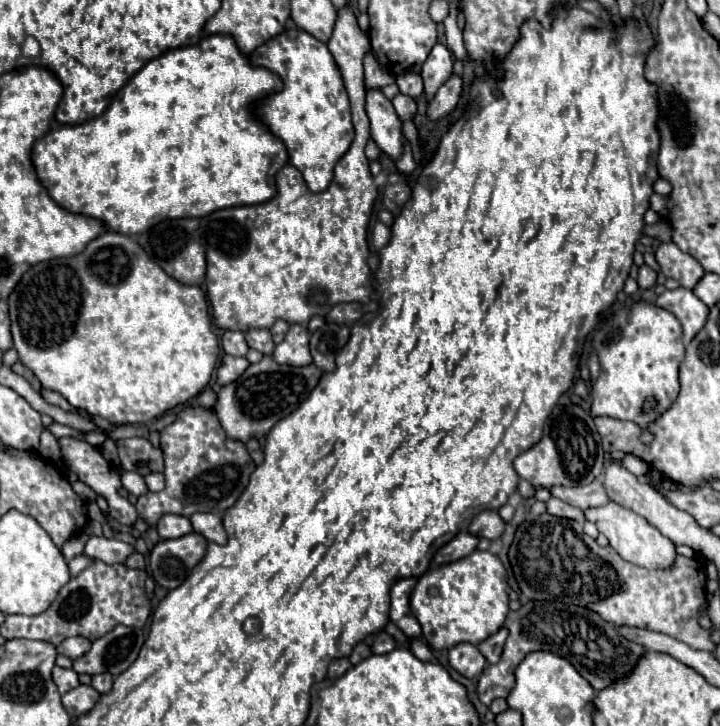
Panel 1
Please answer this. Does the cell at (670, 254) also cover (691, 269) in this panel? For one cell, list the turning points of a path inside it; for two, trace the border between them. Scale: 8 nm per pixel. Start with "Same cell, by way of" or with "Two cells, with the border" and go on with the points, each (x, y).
Same cell, by way of (688, 259)

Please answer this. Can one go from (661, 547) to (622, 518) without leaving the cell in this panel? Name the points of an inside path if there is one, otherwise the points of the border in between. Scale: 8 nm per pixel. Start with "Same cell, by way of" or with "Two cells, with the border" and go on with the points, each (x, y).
Same cell, by way of (640, 544)

